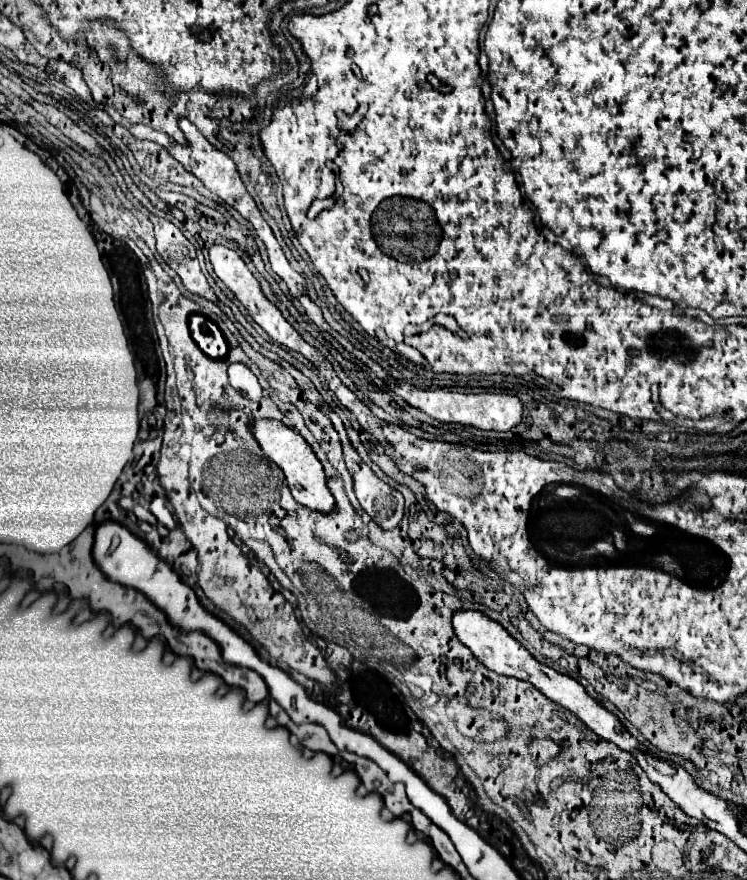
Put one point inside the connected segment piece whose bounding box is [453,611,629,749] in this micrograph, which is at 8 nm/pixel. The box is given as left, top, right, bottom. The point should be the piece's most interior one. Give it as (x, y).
(491, 644)

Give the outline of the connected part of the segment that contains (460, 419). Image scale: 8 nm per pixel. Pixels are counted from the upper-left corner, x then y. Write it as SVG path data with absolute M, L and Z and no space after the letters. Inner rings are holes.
M403 383L393 385L393 389L405 391L403 399L411 407L425 411L427 415L431 415L441 423L461 423L461 425L471 425L485 431L509 431L521 421L521 413L523 413L523 405L515 395L497 395L497 393L469 395L445 389L421 391L413 385L403 385Z

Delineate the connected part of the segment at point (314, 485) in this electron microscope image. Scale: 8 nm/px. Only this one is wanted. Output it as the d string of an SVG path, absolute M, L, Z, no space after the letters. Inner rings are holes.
M273 419L251 421L249 429L253 429L253 437L257 439L263 453L269 459L273 459L281 467L281 471L285 473L285 479L289 483L289 489L291 489L293 497L299 503L303 503L303 505L307 505L307 507L311 507L315 511L329 513L331 507L333 507L333 495L331 495L331 491L327 487L327 477L325 477L323 465L319 463L319 459L311 451L309 443L299 433L295 433L293 429L289 429L281 421L273 421Z

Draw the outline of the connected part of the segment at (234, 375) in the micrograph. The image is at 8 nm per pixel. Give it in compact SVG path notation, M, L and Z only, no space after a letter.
M229 363L227 375L229 375L229 383L239 393L243 393L245 397L249 397L249 399L261 399L263 397L263 389L261 389L257 377L251 373L251 369L247 365L243 365L243 363Z

